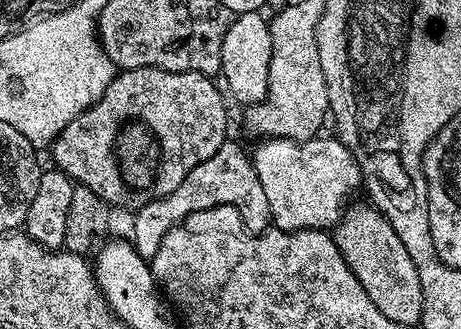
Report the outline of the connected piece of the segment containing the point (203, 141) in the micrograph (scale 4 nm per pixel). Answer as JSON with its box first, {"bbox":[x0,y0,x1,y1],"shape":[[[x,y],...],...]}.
{"bbox":[53,67,228,213],"shape":[[[142,67],[141,69],[133,69],[132,71],[120,70],[116,74],[115,80],[109,85],[109,89],[105,89],[102,97],[89,109],[82,111],[73,121],[69,121],[69,125],[65,125],[63,132],[56,137],[53,144],[53,152],[55,151],[54,166],[58,170],[63,171],[76,184],[87,186],[97,197],[103,199],[110,206],[123,207],[126,211],[132,213],[138,211],[140,207],[149,205],[149,201],[157,201],[161,197],[173,193],[173,189],[177,189],[177,185],[181,185],[181,181],[185,181],[185,177],[189,177],[189,173],[193,173],[193,169],[197,165],[201,165],[201,161],[209,161],[209,157],[213,157],[213,153],[217,153],[217,149],[221,149],[221,145],[228,142],[228,100],[221,90],[220,84],[218,82],[215,84],[215,82],[216,80],[212,76],[202,75],[196,71],[166,71],[165,69],[157,69],[156,67]]]}

